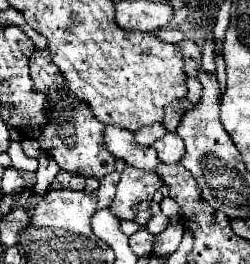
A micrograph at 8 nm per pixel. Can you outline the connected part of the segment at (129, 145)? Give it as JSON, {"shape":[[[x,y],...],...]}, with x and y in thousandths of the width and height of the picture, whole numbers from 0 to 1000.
{"shape":[[[424,477],[416,530],[424,530],[424,561],[464,598],[488,598],[520,629],[544,629],[544,636],[584,644],[584,652],[624,652],[632,629],[648,621],[632,606],[632,591],[624,591],[624,576],[616,576],[608,553],[552,545],[544,523],[536,523],[536,508],[520,508],[496,485]]]}

